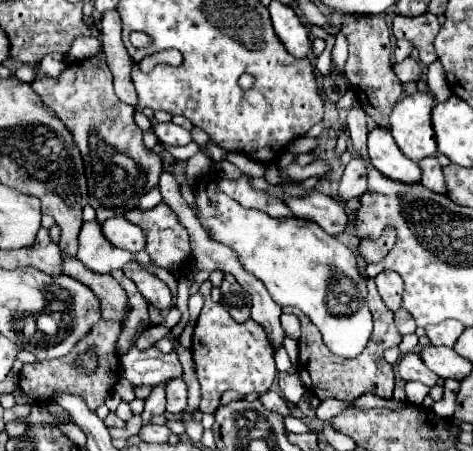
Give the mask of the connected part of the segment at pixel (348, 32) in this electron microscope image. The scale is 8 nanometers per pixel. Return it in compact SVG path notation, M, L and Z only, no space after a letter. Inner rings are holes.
M344 16L340 32L346 36L350 48L350 56L346 62L346 76L354 84L364 112L376 122L378 128L390 130L388 118L402 94L402 82L392 72L392 64L390 64L390 54L392 54L390 28L380 16Z

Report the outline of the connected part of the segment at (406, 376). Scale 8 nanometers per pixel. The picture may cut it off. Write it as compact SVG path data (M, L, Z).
M412 352L404 354L404 356L398 360L398 374L400 374L400 378L406 380L406 382L416 380L416 382L422 382L422 384L426 384L426 386L434 386L436 380L438 380L438 376L424 366L424 362L420 360L420 356L418 356L418 354L412 354Z

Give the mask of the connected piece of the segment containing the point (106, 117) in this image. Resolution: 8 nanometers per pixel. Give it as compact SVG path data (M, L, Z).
M104 52L68 66L58 78L40 78L32 82L32 88L74 134L74 142L80 148L86 166L90 204L100 222L108 220L112 214L124 214L136 206L136 200L142 194L158 184L162 160L156 152L144 146L142 130L134 124L136 110L118 100L114 94L112 72L106 64Z

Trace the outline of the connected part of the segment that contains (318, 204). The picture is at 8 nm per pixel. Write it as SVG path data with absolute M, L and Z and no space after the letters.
M312 190L306 198L288 198L286 206L294 212L296 218L316 222L324 232L338 236L346 230L350 218L342 202Z

